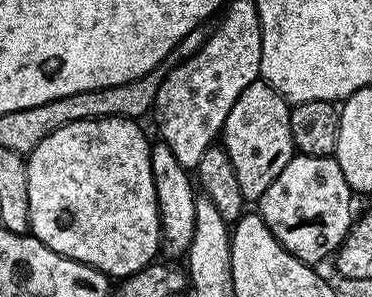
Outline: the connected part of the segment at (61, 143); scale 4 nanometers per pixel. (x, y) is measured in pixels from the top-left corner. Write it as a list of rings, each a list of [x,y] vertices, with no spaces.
[[[109,116],[99,120],[77,120],[68,126],[60,126],[60,130],[52,130],[36,150],[28,154],[26,169],[28,170],[28,210],[30,211],[30,232],[44,246],[50,247],[56,254],[64,255],[76,262],[86,263],[109,278],[125,278],[144,270],[159,259],[162,246],[162,219],[158,213],[158,191],[154,185],[152,162],[150,161],[151,141],[146,141],[142,133],[143,125],[136,120],[125,120],[119,116]]]

